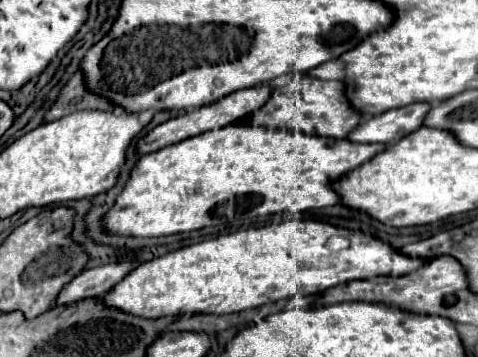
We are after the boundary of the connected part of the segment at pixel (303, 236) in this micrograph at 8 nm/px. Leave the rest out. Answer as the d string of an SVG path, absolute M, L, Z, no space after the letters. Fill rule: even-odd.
M287 218L281 224L237 230L233 234L203 240L143 262L135 268L135 272L125 276L105 294L105 304L143 318L159 318L181 312L231 314L291 298L295 294L309 296L325 292L331 286L359 278L373 278L381 274L403 276L427 266L429 262L429 258L407 256L391 244L359 230L351 232L327 222ZM333 234L349 236L349 250L327 250L325 242Z

